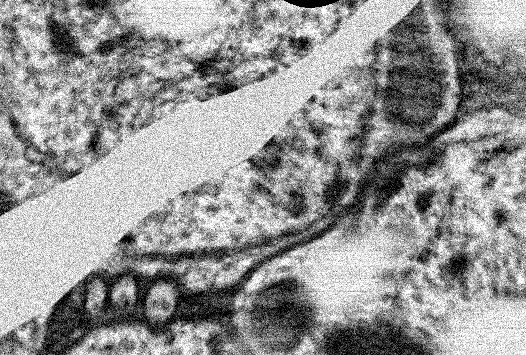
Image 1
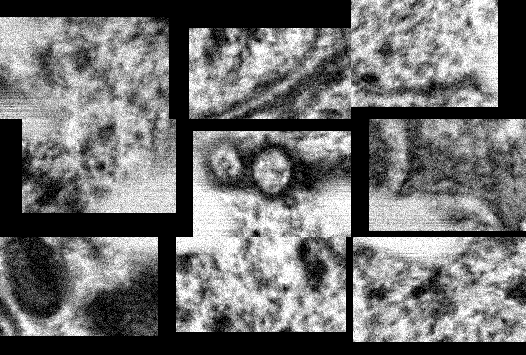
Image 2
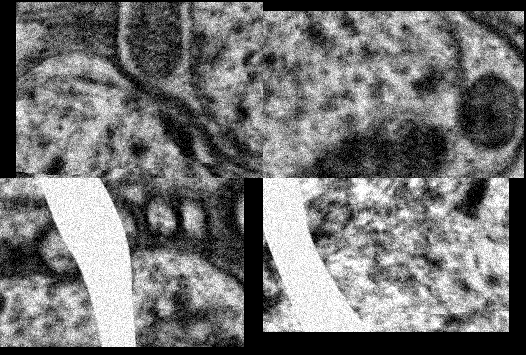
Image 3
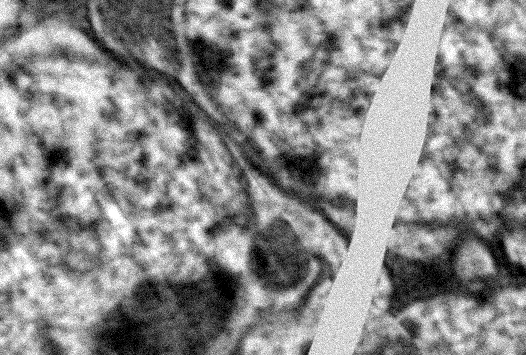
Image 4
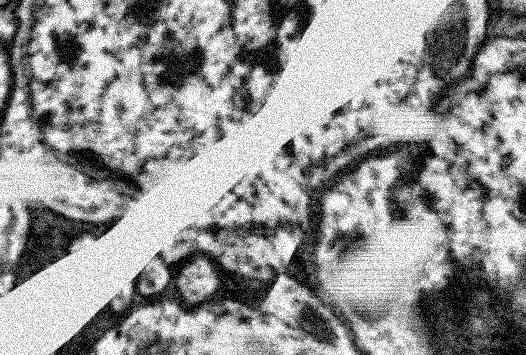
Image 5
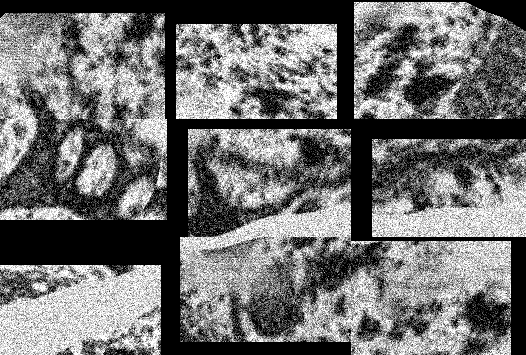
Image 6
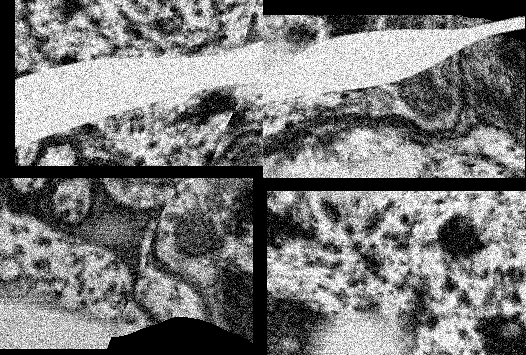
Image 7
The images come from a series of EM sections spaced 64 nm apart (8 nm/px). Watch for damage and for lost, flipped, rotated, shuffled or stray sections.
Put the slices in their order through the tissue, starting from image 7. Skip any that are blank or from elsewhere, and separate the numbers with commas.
7, 6, 4, 3, 1, 2, 5

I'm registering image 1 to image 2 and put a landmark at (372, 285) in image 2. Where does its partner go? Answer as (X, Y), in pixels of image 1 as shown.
(56, 29)

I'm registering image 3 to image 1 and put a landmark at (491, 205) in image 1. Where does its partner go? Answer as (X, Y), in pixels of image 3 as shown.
(70, 152)

